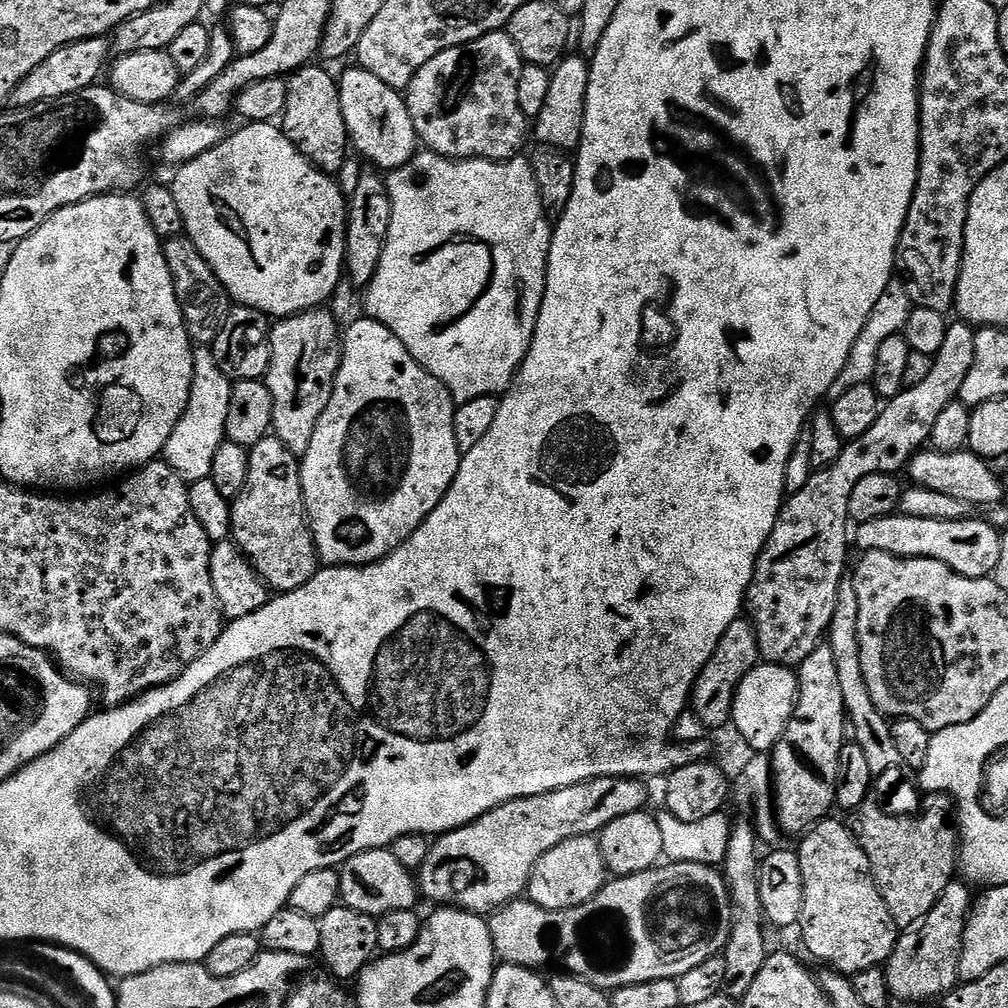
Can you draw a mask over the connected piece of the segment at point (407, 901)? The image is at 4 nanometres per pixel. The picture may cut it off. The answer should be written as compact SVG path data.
M388 848L359 852L357 856L339 865L340 899L343 907L358 910L367 916L380 917L390 910L413 910L418 901L418 880L415 875Z

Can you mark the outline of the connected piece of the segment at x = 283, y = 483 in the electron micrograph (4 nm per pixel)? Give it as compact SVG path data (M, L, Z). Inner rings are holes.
M275 434L263 436L250 449L246 486L231 506L230 539L273 593L298 590L320 571L322 561L316 555L316 543L304 514L300 460Z

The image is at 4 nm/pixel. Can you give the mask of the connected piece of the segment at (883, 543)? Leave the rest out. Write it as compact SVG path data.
M893 514L859 525L854 532L854 544L860 547L861 553L885 552L902 558L930 558L950 566L950 570L966 578L988 578L995 573L1002 554L1002 532L987 519L976 519L935 520Z

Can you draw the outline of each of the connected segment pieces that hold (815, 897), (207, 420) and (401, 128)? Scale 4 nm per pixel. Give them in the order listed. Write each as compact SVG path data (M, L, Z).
M832 819L821 820L803 833L799 841L804 897L798 933L804 939L805 950L814 959L851 978L862 970L887 965L898 939L898 929L853 829Z
M197 347L192 357L194 378L190 386L190 398L162 453L166 463L186 482L207 480L212 475L214 454L218 454L218 446L222 446L226 439L226 410L230 410L230 394L234 383L229 376L222 374L222 366L218 366L211 347Z
M353 66L339 73L342 118L346 118L346 130L351 147L356 148L372 164L384 168L385 173L406 166L406 162L418 155L418 141L414 130L414 118L410 118L407 99L397 89L386 86L382 78L374 78L364 68Z

